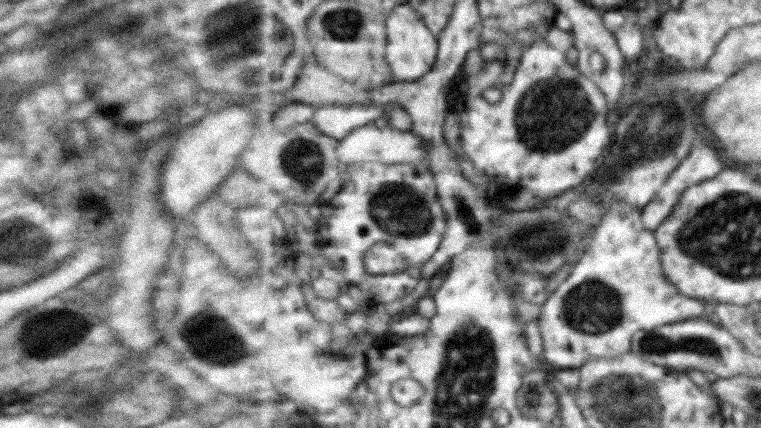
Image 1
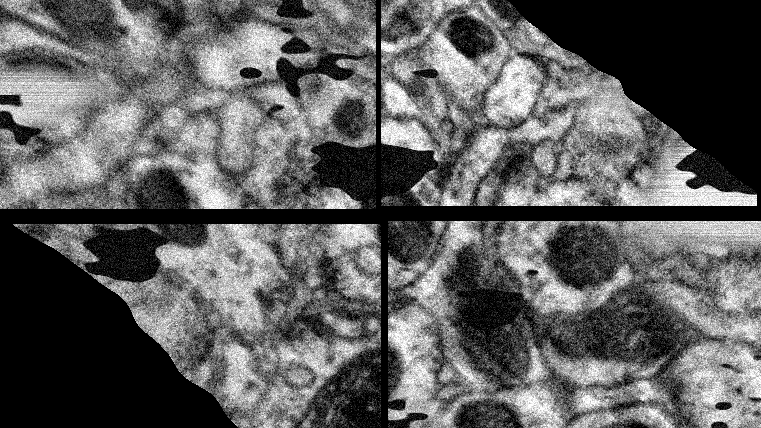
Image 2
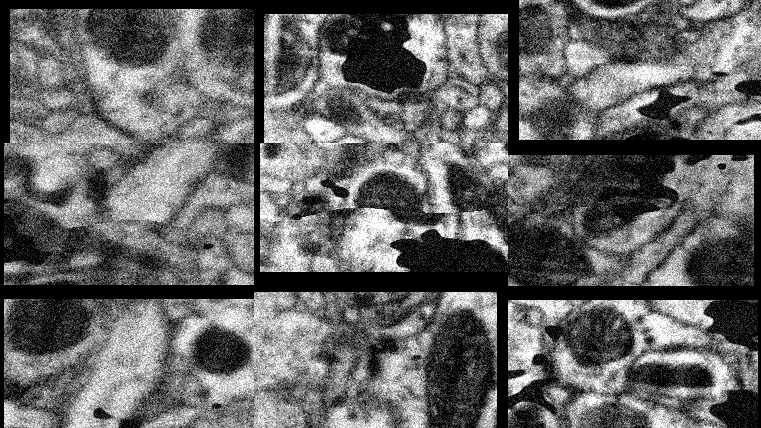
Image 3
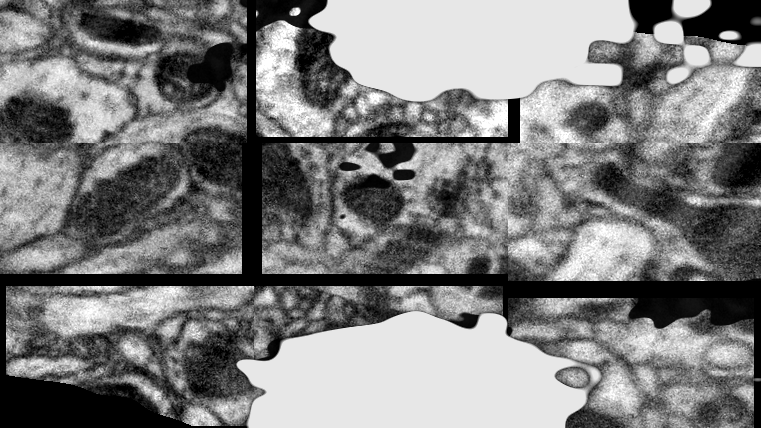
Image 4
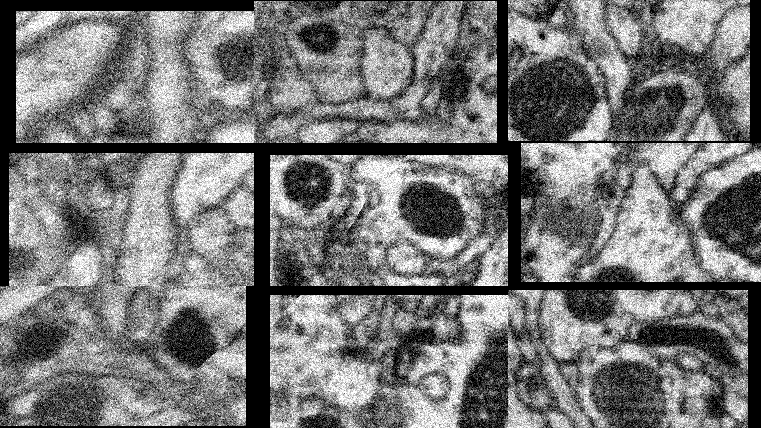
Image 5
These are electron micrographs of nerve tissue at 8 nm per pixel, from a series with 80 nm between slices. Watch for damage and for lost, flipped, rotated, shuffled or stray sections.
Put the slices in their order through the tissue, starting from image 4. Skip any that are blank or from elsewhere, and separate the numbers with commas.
4, 3, 2, 1, 5

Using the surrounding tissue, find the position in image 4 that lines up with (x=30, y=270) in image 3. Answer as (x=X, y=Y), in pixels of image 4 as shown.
(x=754, y=203)

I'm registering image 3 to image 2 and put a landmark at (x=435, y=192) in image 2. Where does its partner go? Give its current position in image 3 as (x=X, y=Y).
(x=411, y=156)

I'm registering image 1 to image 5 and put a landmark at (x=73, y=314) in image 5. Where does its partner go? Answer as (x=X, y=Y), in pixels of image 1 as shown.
(x=92, y=303)

